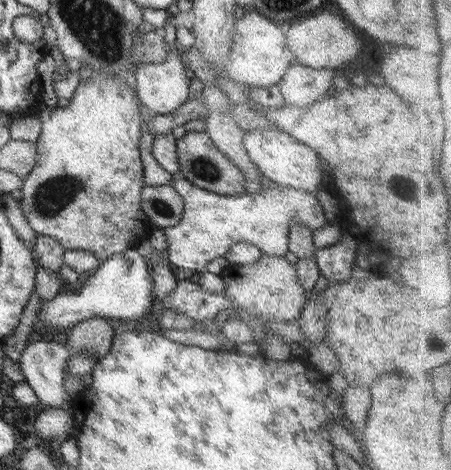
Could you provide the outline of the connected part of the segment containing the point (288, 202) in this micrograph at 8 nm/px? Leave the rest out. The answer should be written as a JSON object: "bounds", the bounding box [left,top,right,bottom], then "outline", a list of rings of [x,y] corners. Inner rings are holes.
{"bounds":[163,176,328,275],"outline":[[[176,176],[171,184],[182,197],[183,211],[176,226],[163,229],[169,264],[196,275],[206,270],[208,263],[225,256],[233,244],[246,242],[257,246],[263,253],[284,257],[289,251],[289,226],[298,223],[311,231],[328,224],[316,194],[293,190],[289,186],[264,186],[261,191],[242,195],[222,196],[199,186],[188,179]]]}

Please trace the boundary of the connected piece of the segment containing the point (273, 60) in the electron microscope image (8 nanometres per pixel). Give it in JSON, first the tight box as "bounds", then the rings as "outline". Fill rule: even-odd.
{"bounds":[223,12,296,87],"outline":[[[256,12],[246,14],[236,21],[234,47],[229,62],[223,65],[226,76],[243,87],[265,87],[277,82],[284,76],[288,67],[296,62],[295,54],[287,45],[286,32],[282,32],[270,20],[258,16]]]}

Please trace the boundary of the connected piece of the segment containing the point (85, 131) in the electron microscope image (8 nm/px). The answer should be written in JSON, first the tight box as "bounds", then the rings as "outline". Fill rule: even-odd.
{"bounds":[20,72,149,265],"outline":[[[93,72],[91,77],[86,81],[80,81],[75,88],[72,98],[66,108],[56,109],[39,109],[37,113],[42,122],[42,130],[39,139],[37,140],[37,161],[32,172],[23,179],[21,188],[22,198],[20,201],[21,209],[24,216],[28,219],[29,225],[36,232],[36,235],[46,235],[55,238],[66,251],[71,250],[87,250],[96,256],[101,265],[106,259],[120,254],[125,250],[135,248],[139,240],[143,239],[148,232],[149,221],[147,214],[141,207],[141,192],[145,185],[145,176],[143,173],[143,162],[139,153],[139,144],[142,134],[142,108],[141,102],[138,102],[137,92],[134,92],[134,86],[129,86],[118,77],[109,77],[105,72]]]}

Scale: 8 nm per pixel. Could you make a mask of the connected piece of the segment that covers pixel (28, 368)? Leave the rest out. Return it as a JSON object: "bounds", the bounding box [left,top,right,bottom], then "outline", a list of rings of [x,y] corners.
{"bounds":[16,338,73,409],"outline":[[[45,338],[35,344],[28,344],[22,352],[22,358],[16,362],[24,374],[24,382],[34,390],[40,405],[63,409],[72,402],[73,395],[66,386],[65,370],[68,360],[71,358],[70,350],[59,338]]]}

